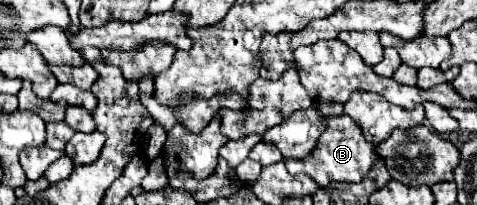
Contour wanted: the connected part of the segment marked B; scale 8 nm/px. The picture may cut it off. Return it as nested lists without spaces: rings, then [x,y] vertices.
[[[340,115],[340,117],[328,119],[328,127],[320,135],[318,147],[314,147],[314,151],[306,155],[306,159],[284,159],[284,163],[290,173],[294,175],[306,173],[320,187],[328,187],[334,181],[356,181],[356,183],[362,181],[368,175],[370,165],[374,165],[376,159],[378,155],[374,151],[374,145],[364,139],[362,131],[354,125],[354,121],[348,115]]]

